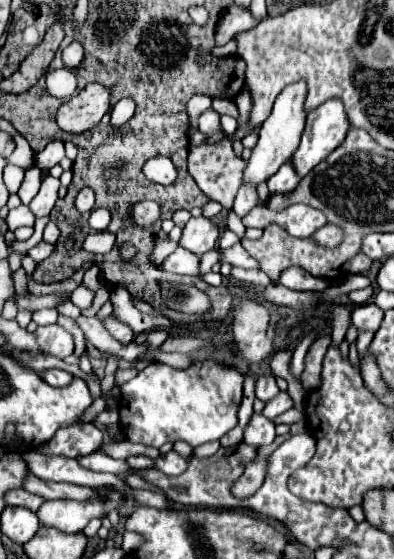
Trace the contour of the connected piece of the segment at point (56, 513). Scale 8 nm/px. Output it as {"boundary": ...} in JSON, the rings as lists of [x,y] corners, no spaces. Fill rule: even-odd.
{"boundary":[[[114,493],[112,497],[106,497],[104,503],[80,503],[80,501],[46,501],[38,511],[38,521],[44,527],[60,529],[62,533],[80,533],[90,519],[94,517],[106,517],[110,509],[118,507],[118,501],[122,499],[120,493]]]}

